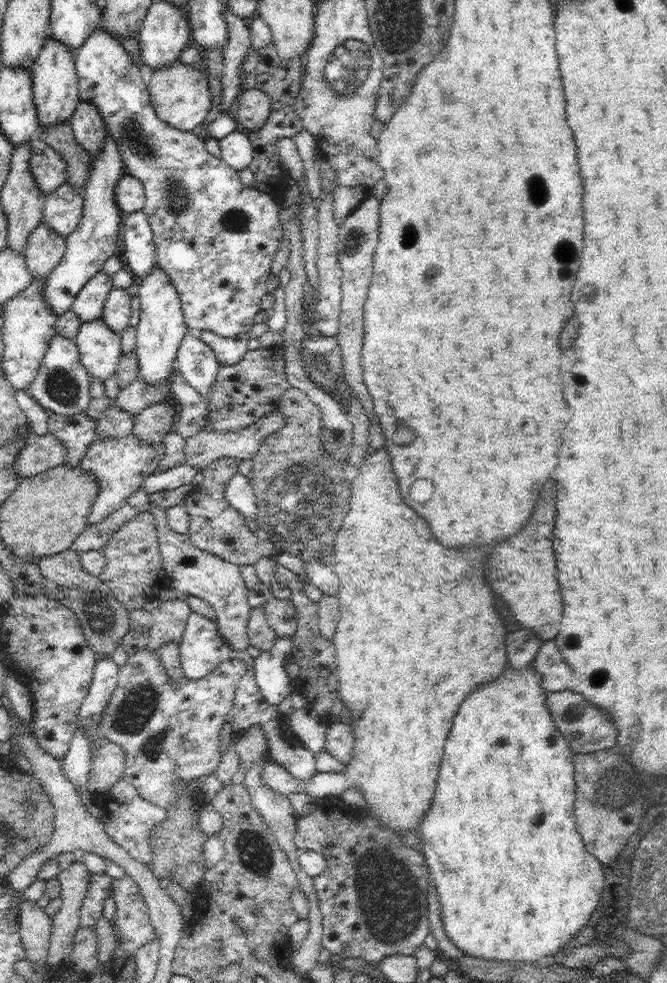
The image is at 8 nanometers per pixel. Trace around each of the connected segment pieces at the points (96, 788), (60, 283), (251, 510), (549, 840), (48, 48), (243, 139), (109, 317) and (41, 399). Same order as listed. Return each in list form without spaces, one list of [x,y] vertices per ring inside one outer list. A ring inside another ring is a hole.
[[[105,741],[94,753],[88,779],[89,796],[97,792],[108,792],[122,780],[126,755],[122,746]]]
[[[107,132],[103,151],[93,157],[90,178],[86,186],[79,189],[83,196],[83,211],[78,228],[65,238],[65,255],[45,278],[43,286],[45,302],[58,317],[71,309],[78,293],[88,280],[103,268],[108,257],[116,254],[118,224],[124,219],[124,214],[117,205],[115,190],[116,183],[126,173],[125,168],[116,141]]]
[[[236,473],[226,484],[224,497],[228,503],[249,520],[256,520],[256,496],[250,480],[243,474]]]
[[[533,663],[522,670],[514,670],[508,666],[500,678],[494,678],[488,684],[482,684],[472,692],[460,705],[452,721],[450,734],[444,745],[444,756],[437,778],[437,785],[430,808],[421,822],[420,850],[426,858],[426,865],[430,872],[442,911],[444,933],[448,938],[468,956],[484,960],[506,961],[510,963],[543,963],[557,960],[561,949],[568,945],[568,940],[576,938],[578,932],[584,931],[594,914],[600,896],[604,890],[604,872],[602,863],[596,860],[583,843],[577,831],[574,814],[575,776],[574,755],[564,735],[556,728],[552,720],[548,704],[547,692],[541,687],[541,676],[537,674]]]
[[[48,36],[39,57],[28,70],[33,82],[32,92],[36,105],[39,126],[52,126],[71,120],[80,101],[78,75],[75,69],[74,54],[54,37]]]
[[[240,128],[220,139],[219,149],[221,159],[238,172],[248,168],[255,153],[248,132]]]
[[[113,288],[108,293],[101,317],[116,334],[123,332],[131,319],[131,295],[126,288]]]
[[[55,333],[27,394],[48,412],[72,416],[88,409],[90,382],[90,374],[81,363],[75,339],[64,338]]]

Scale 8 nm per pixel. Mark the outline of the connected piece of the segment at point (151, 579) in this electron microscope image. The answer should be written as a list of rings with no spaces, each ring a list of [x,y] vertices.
[[[150,511],[140,512],[133,520],[126,522],[113,534],[113,537],[102,548],[107,563],[103,574],[98,577],[102,581],[104,592],[115,596],[128,610],[140,609],[142,604],[156,598],[157,593],[168,583],[164,580],[165,568],[159,551],[156,520]]]

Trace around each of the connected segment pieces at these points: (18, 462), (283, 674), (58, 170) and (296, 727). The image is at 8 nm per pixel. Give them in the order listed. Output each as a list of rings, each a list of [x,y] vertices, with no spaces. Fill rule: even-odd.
[[[48,432],[45,436],[34,435],[20,452],[20,458],[15,460],[13,469],[23,479],[64,463],[64,458],[66,447],[52,433]]]
[[[290,637],[276,638],[269,652],[263,652],[252,661],[256,683],[265,699],[278,705],[294,690],[294,678],[285,670],[284,660],[291,655],[293,641]]]
[[[41,138],[31,139],[30,171],[37,187],[45,194],[52,194],[68,180],[68,167],[64,159]]]
[[[303,707],[292,711],[287,732],[315,754],[325,748],[326,725],[316,711]]]

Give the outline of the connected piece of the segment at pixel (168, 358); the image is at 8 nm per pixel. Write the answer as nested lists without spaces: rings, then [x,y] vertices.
[[[157,265],[152,272],[138,281],[138,295],[141,311],[137,330],[135,351],[140,366],[139,376],[148,383],[158,387],[164,384],[172,374],[173,366],[181,342],[190,336],[191,332],[183,317],[180,295],[169,279],[169,276]]]

